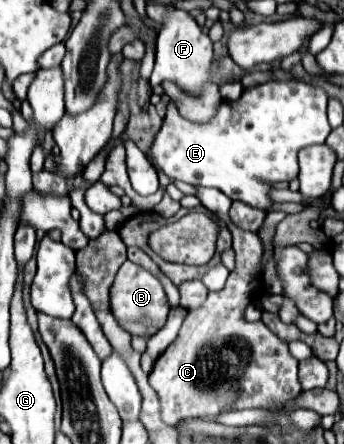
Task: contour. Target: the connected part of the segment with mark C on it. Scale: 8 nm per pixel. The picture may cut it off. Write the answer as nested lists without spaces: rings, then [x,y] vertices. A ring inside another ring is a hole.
[[[197,187],[197,197],[231,229],[237,265],[221,291],[211,291],[201,307],[189,309],[177,339],[155,361],[155,367],[149,373],[149,383],[157,391],[161,401],[161,421],[167,425],[177,425],[187,417],[215,417],[221,411],[229,411],[235,407],[241,409],[239,399],[245,399],[245,409],[271,409],[283,405],[285,401],[297,397],[303,391],[297,375],[297,359],[289,353],[287,343],[279,339],[269,327],[265,327],[263,321],[245,319],[245,309],[249,303],[253,303],[255,291],[259,293],[263,283],[261,237],[257,233],[237,227],[231,221],[229,209],[233,201],[219,189]]]

